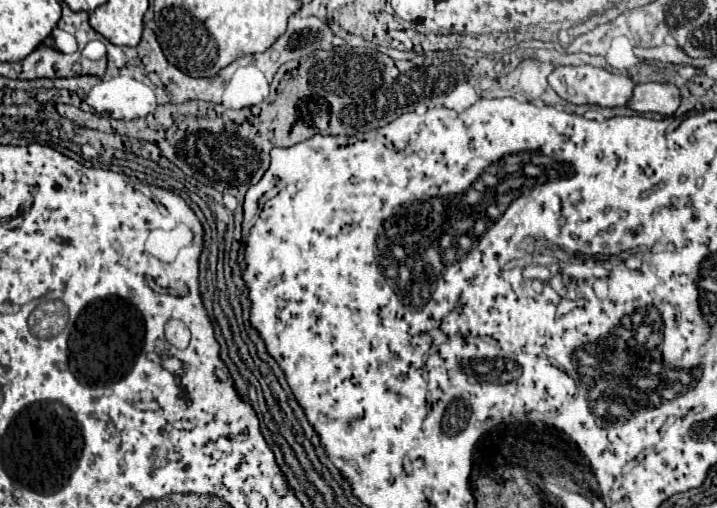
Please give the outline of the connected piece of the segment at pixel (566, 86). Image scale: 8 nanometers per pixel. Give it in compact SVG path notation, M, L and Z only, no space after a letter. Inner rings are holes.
M558 66L550 74L548 82L562 100L570 104L596 104L600 108L626 106L634 96L634 88L638 86L638 82L634 82L630 76L612 74L604 68L594 68L594 66Z

